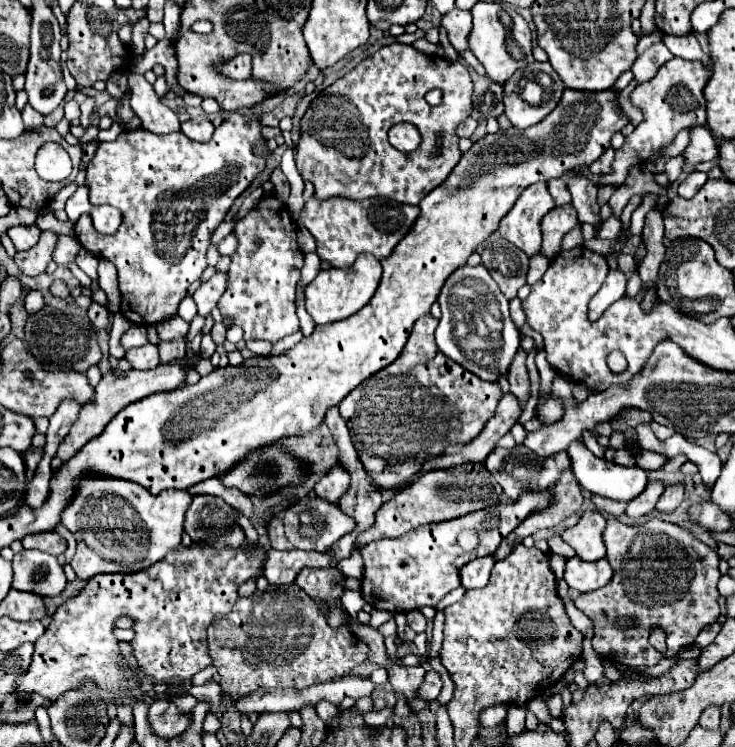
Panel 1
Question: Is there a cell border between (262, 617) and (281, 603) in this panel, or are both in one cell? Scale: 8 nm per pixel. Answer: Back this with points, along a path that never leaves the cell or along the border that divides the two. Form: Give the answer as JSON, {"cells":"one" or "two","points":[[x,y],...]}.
{"cells":"one","points":[[262,621]]}

